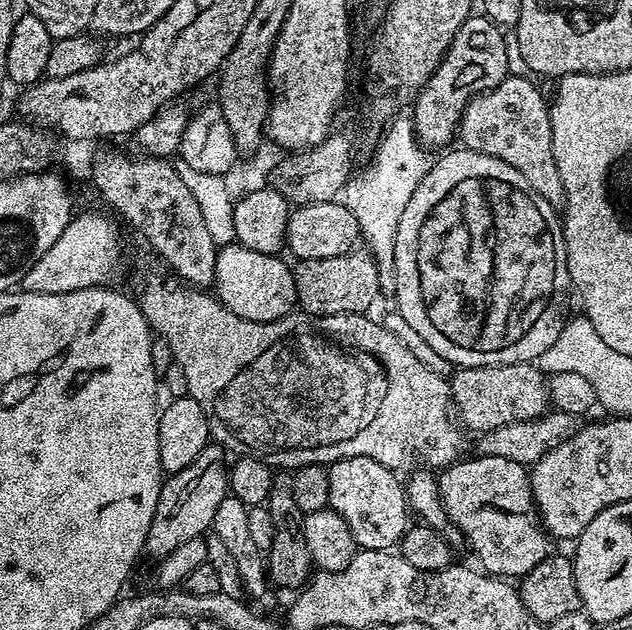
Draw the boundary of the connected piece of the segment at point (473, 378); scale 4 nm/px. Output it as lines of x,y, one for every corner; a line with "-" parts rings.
532,362
487,368
457,367
450,377
450,400
459,423
465,429
473,428
476,434
489,432
498,426
510,426
512,422
537,420
550,408
545,373

